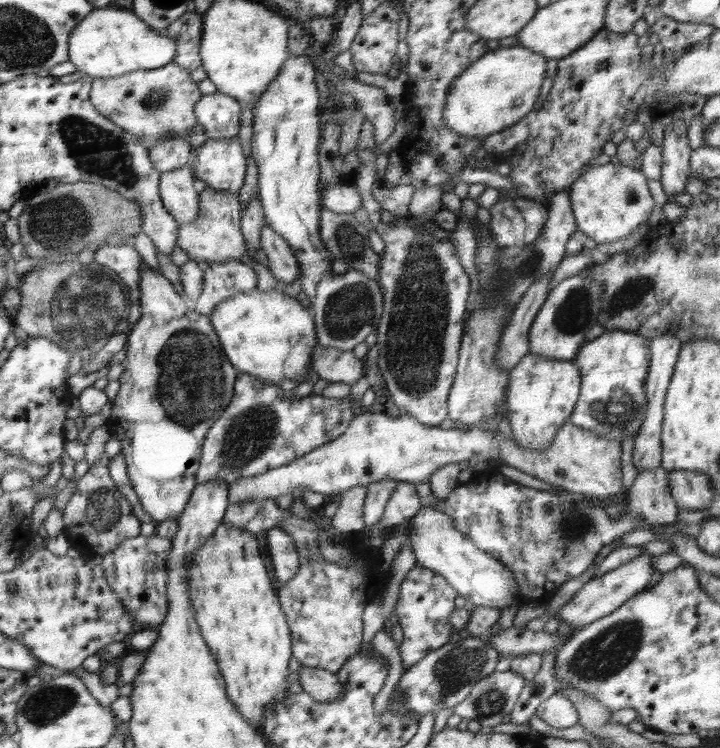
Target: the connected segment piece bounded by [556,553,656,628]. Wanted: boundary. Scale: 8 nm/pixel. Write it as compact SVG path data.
M642 553L618 568L606 572L605 575L592 578L556 613L560 622L566 621L574 628L582 628L611 612L614 612L622 603L640 594L648 588L648 580L656 570L652 567L653 555Z

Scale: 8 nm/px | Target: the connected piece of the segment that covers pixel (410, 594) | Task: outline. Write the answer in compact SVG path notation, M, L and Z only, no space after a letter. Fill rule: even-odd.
M414 566L401 581L396 601L396 614L403 630L403 641L399 646L401 664L409 669L428 652L450 642L454 626L450 624L450 613L460 602L454 590L440 574L424 566Z

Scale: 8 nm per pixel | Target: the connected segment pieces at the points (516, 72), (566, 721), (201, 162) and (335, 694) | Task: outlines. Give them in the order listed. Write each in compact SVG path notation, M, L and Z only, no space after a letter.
M522 45L490 50L452 82L442 112L444 123L459 135L485 138L522 120L540 96L548 60Z
M560 693L553 694L538 706L537 714L546 724L556 728L568 728L578 724L578 713L571 700Z
M238 136L208 139L189 157L194 157L194 178L218 191L238 193L244 184L247 160Z
M300 665L298 676L300 676L303 691L310 694L314 701L338 699L344 691L342 684L338 682L337 674L320 667Z

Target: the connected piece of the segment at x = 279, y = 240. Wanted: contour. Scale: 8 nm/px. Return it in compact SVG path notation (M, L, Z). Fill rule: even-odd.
M264 222L260 236L261 248L269 259L270 273L282 287L290 285L299 276L299 265L292 255L288 242L282 236L278 236L276 230L268 226L268 222Z

